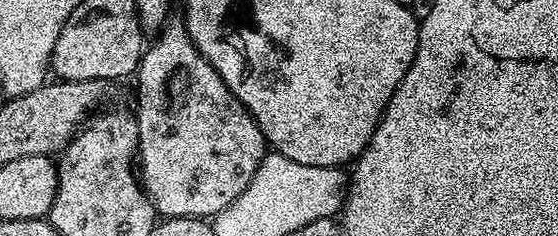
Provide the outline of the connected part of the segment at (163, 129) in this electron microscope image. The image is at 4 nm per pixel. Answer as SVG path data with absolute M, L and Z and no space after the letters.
M169 19L153 42L142 52L141 64L135 74L135 116L139 131L137 151L143 187L153 202L154 210L162 218L212 219L228 205L235 203L235 199L239 199L243 191L247 191L251 175L259 171L259 163L265 158L267 142L247 107L243 107L243 103L233 98L233 92L227 87L227 83L223 83L219 71L215 71L215 67L211 67L211 63L203 59L187 31L184 20Z

